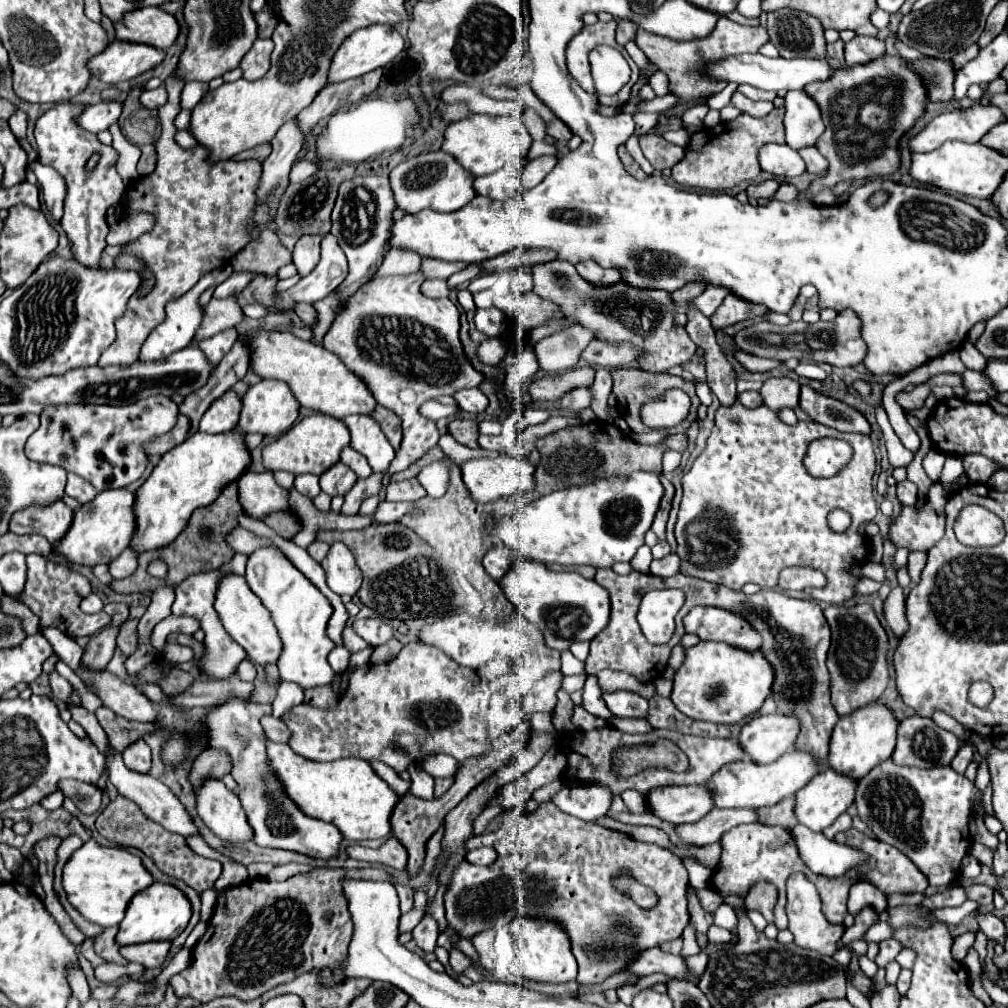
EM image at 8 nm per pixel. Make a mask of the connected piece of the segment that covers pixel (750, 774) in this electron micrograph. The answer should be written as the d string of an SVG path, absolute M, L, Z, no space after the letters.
M788 751L782 757L778 757L774 763L768 765L756 765L750 761L738 761L728 763L720 771L716 771L710 777L710 791L714 795L714 805L724 809L744 807L744 809L762 809L772 807L778 801L794 795L798 789L802 789L814 775L818 773L818 767L814 767L814 761L802 753L802 751Z

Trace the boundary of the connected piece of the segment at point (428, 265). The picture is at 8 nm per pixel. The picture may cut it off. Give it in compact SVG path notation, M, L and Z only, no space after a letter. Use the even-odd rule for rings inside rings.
M424 259L422 261L422 273L426 273L426 279L448 279L452 273L464 269L464 263L442 263L438 259Z

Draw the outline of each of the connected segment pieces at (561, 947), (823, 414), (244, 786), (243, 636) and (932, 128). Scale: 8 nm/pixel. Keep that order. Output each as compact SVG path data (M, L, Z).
M516 917L508 929L516 941L516 973L520 977L536 983L570 983L576 979L576 959L560 925L546 919Z
M802 385L800 389L800 409L808 413L816 423L834 427L838 431L866 433L866 435L870 433L870 425L862 413L858 413L856 409L848 407L842 401L816 393L808 385Z
M226 701L216 711L208 713L210 725L210 747L226 749L234 761L232 775L240 787L240 803L246 811L248 825L252 827L254 843L262 847L276 847L276 849L290 849L298 853L312 855L316 859L328 859L338 853L338 845L342 841L340 831L324 821L310 819L296 811L294 803L282 795L282 785L274 779L270 767L266 767L264 755L264 741L266 735L260 725L260 717L270 713L270 705L250 703L250 701Z
M226 573L222 575L222 579L218 581L218 589L216 589L216 603L214 603L224 629L230 633L230 637L244 647L244 651L248 653L248 657L260 665L266 663L276 663L280 651L282 651L282 643L278 639L278 631L274 627L274 621L270 617L270 611L262 605L262 601L250 591L244 575L236 575L236 573Z
M976 103L970 109L955 109L934 117L920 133L910 139L912 153L926 153L938 149L948 139L964 143L978 143L994 125L1004 121L998 107L982 107Z

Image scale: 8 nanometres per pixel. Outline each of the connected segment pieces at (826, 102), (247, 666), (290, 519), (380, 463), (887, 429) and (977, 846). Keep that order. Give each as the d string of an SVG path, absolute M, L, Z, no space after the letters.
M884 55L882 59L876 59L866 67L848 67L844 71L836 71L828 81L810 83L808 87L804 87L804 91L818 103L822 111L826 131L822 139L818 139L816 147L830 165L824 177L814 179L806 191L798 193L798 199L812 199L814 195L818 195L818 191L830 189L840 181L860 181L892 175L900 165L898 139L920 119L926 105L926 91L922 91L922 83L918 83L918 77L906 67L904 59L896 59L890 55Z
M244 659L244 661L238 665L236 675L238 675L240 679L244 679L244 681L254 681L254 677L256 677L256 669L254 669L254 665L252 665L248 659Z
M294 513L270 515L270 517L266 517L264 523L270 525L274 531L278 531L282 537L294 537L300 531L300 521Z
M348 415L344 423L352 435L350 447L368 459L374 473L386 473L394 459L394 449L378 423L370 415Z
M882 401L876 403L876 419L878 419L878 425L882 429L882 435L884 435L884 441L886 441L886 449L888 449L888 459L890 459L892 467L908 467L910 461L914 459L914 455L894 435L894 429L888 423L888 415L886 415L886 409L884 409Z
M973 842L968 850L969 854L974 856L981 864L986 864L993 871L993 852L986 846L978 842Z

